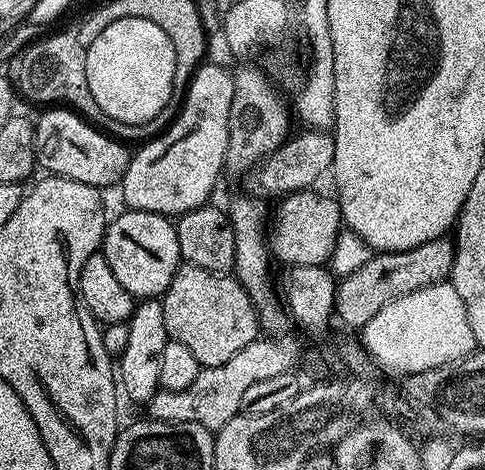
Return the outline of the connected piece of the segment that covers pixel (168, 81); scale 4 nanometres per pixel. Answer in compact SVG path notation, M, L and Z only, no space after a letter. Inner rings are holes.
M121 17L121 21L113 21L94 38L85 57L85 75L89 93L105 117L133 126L149 122L171 99L173 41L165 37L161 25L145 21L145 17Z

